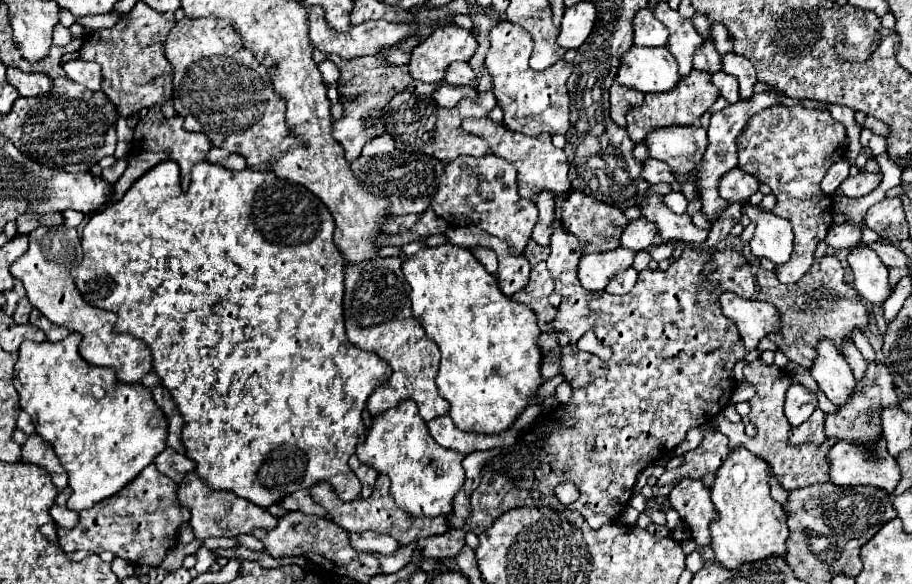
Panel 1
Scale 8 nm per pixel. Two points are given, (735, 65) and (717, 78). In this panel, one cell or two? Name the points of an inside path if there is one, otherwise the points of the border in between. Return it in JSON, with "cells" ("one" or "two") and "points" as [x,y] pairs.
{"cells":"two","points":[[721,70],[724,73],[734,75],[734,77],[738,80],[740,99]]}

